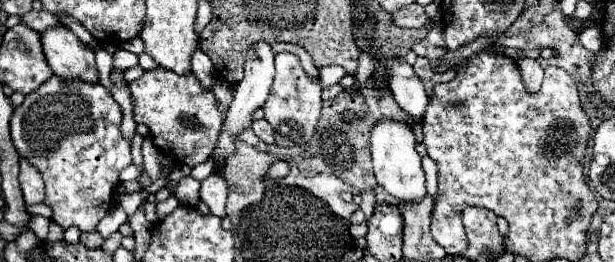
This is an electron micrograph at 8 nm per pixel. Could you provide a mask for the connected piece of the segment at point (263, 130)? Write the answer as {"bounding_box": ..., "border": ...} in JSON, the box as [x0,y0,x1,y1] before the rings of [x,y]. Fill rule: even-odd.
{"bounding_box":[251,119,273,143],"border":[[[259,119],[259,121],[253,121],[251,129],[255,131],[255,135],[265,141],[265,143],[273,143],[273,127],[269,127],[269,123],[265,119]]]}

